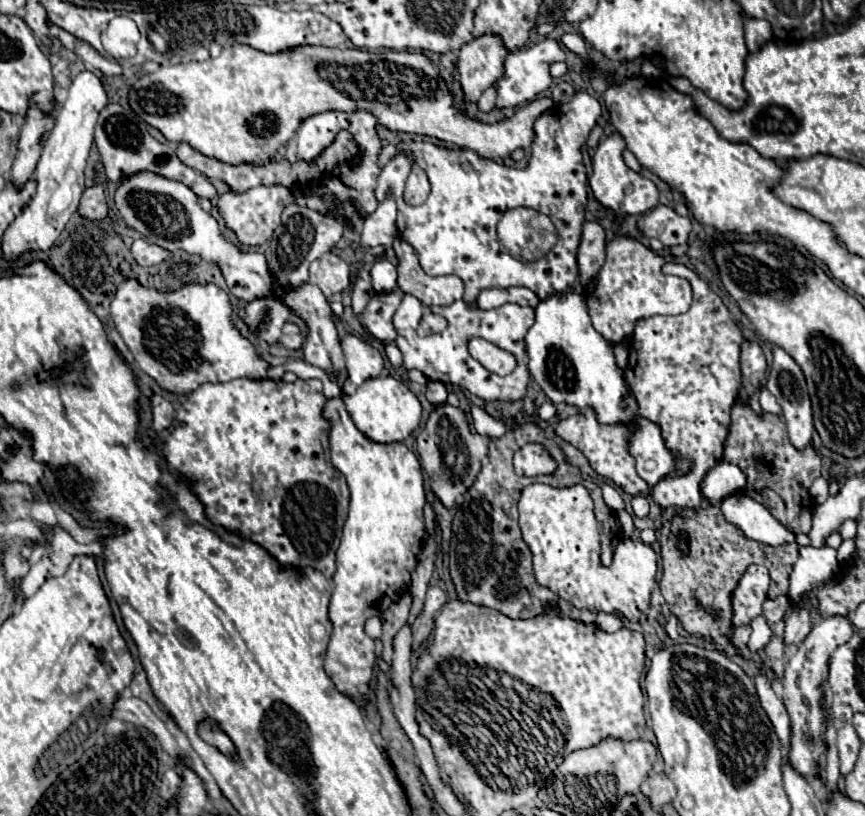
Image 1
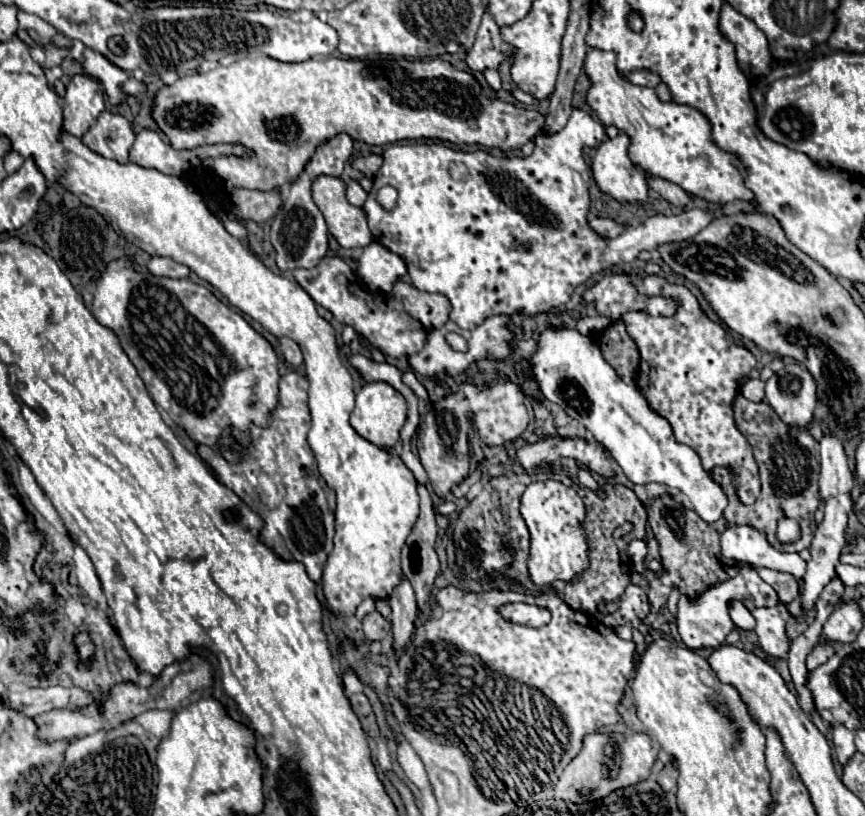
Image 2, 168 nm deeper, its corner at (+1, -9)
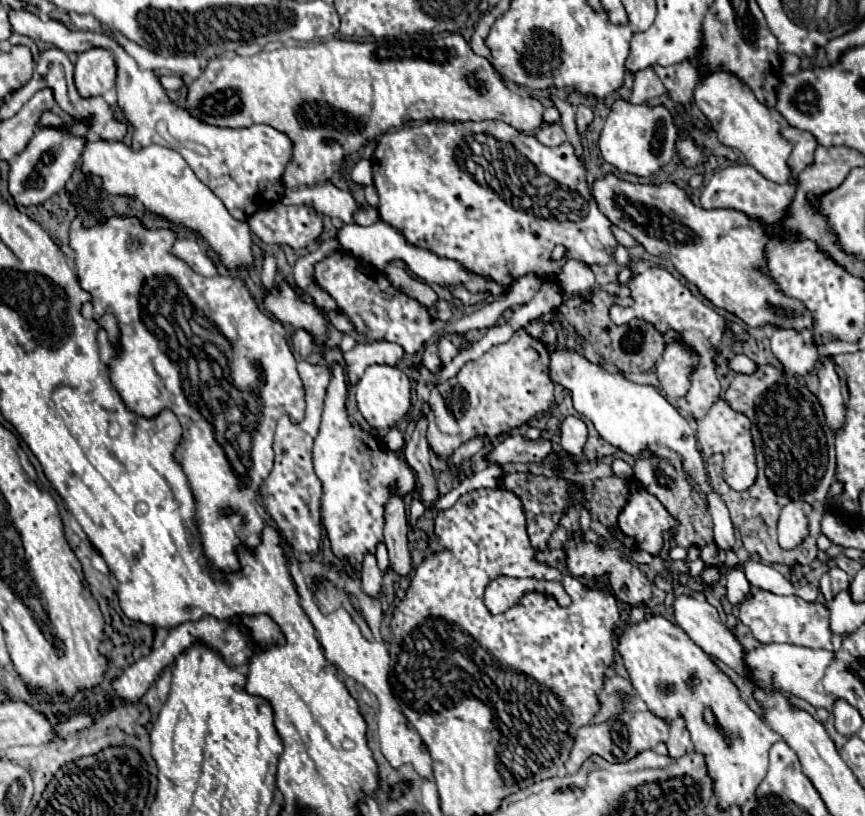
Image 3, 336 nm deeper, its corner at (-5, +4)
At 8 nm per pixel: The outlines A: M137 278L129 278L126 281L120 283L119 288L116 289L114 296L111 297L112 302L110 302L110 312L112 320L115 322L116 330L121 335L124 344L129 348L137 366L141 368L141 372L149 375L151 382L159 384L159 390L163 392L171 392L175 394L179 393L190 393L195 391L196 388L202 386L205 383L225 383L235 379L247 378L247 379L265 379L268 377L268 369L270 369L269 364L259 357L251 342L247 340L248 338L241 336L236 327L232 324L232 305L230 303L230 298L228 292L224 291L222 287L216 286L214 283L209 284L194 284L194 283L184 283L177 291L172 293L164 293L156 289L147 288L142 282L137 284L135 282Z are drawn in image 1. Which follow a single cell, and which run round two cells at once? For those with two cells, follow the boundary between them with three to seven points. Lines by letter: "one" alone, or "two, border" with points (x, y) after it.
A: one

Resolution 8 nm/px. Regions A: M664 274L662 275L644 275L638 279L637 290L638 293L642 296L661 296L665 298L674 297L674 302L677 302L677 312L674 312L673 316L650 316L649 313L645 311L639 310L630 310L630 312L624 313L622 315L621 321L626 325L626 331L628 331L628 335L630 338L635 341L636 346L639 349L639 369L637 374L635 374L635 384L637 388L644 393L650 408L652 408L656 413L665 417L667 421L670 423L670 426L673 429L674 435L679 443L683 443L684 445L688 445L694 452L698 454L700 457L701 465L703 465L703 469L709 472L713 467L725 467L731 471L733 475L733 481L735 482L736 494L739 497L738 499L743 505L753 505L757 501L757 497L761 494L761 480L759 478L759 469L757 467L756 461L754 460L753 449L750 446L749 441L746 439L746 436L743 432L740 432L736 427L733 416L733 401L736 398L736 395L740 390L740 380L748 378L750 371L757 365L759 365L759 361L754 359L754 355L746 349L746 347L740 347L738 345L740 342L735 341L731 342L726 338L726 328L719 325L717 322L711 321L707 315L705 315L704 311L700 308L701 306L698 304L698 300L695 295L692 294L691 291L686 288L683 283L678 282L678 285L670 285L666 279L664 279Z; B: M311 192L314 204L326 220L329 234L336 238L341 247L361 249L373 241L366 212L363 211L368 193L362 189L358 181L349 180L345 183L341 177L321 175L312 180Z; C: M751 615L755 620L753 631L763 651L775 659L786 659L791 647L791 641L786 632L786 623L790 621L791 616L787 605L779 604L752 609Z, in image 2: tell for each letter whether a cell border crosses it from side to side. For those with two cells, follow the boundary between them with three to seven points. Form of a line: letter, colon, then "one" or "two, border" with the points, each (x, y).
A: one
B: two, border (347, 183), (345, 185), (347, 200), (351, 204), (362, 208)
C: one

